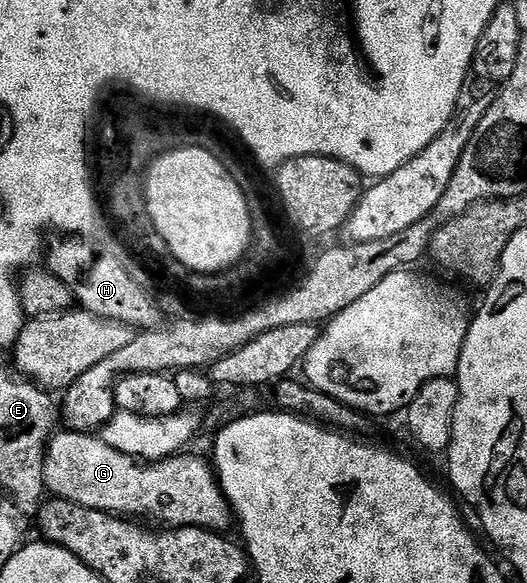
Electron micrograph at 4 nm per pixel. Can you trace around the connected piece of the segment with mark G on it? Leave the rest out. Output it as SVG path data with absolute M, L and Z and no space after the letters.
M60 430L48 441L48 453L44 459L44 487L57 500L69 500L90 510L110 512L121 518L140 518L149 516L161 520L164 526L181 528L207 528L210 532L223 533L224 528L233 527L234 513L228 505L220 481L216 478L213 465L207 459L181 454L171 460L141 462L106 446L103 438L87 432Z

